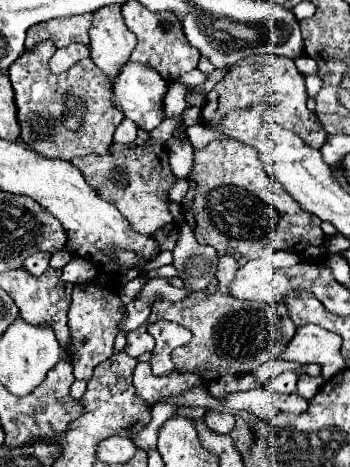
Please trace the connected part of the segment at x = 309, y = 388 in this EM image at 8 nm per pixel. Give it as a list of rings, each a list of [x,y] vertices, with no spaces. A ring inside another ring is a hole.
[[[302,373],[300,375],[300,381],[298,381],[298,393],[302,395],[302,397],[306,397],[306,399],[312,399],[316,393],[318,393],[318,389],[324,385],[324,377],[322,375],[318,375],[318,377],[310,377],[310,375],[306,375],[306,373]]]

